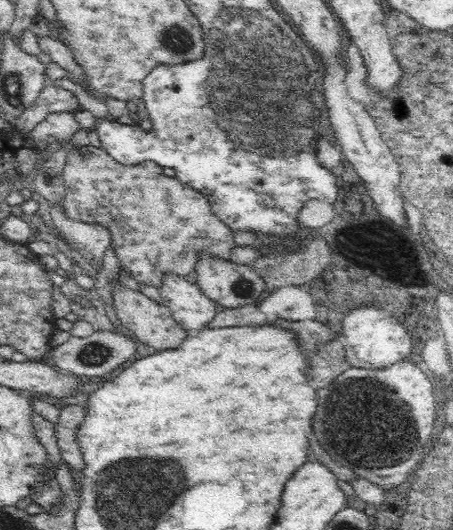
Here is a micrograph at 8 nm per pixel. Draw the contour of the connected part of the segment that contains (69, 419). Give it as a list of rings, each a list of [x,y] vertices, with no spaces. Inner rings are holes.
[[[68,405],[60,410],[55,424],[55,435],[64,463],[69,468],[84,468],[84,459],[77,439],[77,428],[86,416],[86,409],[79,405]]]

